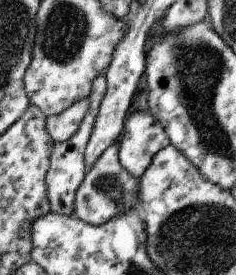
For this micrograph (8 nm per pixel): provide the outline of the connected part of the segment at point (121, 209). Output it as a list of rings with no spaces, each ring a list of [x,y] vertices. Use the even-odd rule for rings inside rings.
[[[124,134],[109,146],[90,172],[83,178],[83,184],[79,186],[75,202],[75,216],[82,222],[92,226],[102,226],[112,218],[118,218],[120,214],[126,214],[127,210],[134,210],[136,204],[141,202],[140,179],[135,178],[123,166],[119,158],[120,142],[124,140]]]

